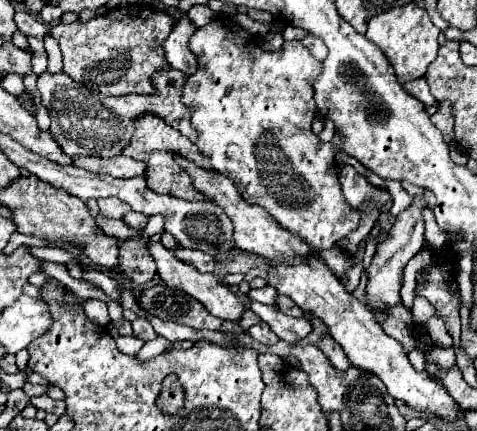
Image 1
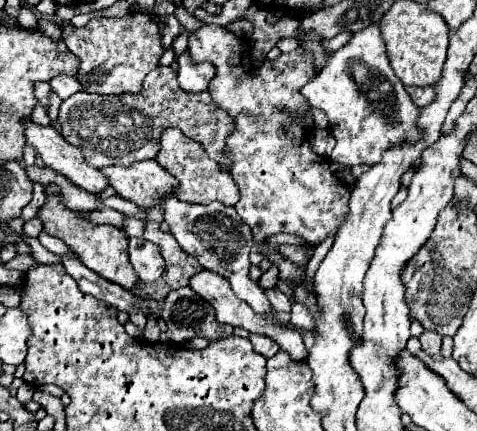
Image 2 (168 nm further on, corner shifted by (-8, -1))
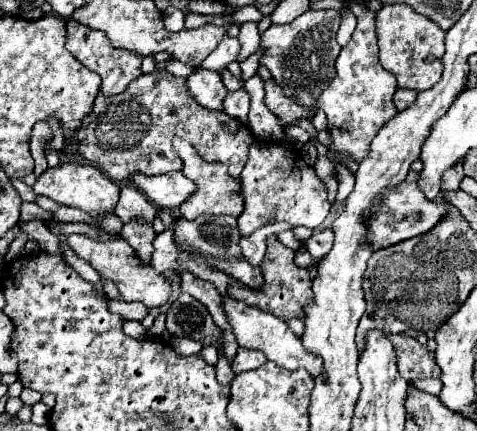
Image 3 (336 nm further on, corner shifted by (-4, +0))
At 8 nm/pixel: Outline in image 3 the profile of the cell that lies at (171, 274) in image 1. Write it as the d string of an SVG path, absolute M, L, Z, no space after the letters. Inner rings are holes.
M222 294L222 310L224 310L228 324L232 326L232 332L236 334L236 340L240 346L262 350L268 360L276 362L278 366L282 366L286 370L306 368L312 376L316 376L316 372L320 372L320 360L316 360L316 356L312 356L310 352L304 352L300 338L284 324L284 320L280 320L268 312L260 312L258 308L252 308L240 300L234 300L230 294Z

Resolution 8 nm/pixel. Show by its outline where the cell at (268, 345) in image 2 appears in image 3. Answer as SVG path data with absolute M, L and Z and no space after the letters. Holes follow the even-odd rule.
M238 348L238 354L232 362L232 370L236 374L244 372L244 370L254 370L254 368L260 368L262 364L266 362L266 356L260 352L260 350L248 350L248 348Z

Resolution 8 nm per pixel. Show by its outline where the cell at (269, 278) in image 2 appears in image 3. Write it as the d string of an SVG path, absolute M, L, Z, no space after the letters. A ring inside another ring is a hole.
M302 244L302 246L296 250L294 264L302 266L302 268L312 268L312 266L316 266L316 264L318 264L318 260L312 260L312 256L310 256L310 254L308 254L308 250L306 250L306 246Z

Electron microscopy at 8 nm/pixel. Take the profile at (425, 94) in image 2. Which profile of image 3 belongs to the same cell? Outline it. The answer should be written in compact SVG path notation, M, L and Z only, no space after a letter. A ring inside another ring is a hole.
M396 90L396 94L394 94L394 104L396 104L396 108L398 110L404 110L404 108L408 108L410 104L414 104L416 102L416 96L418 96L418 92L416 90Z

